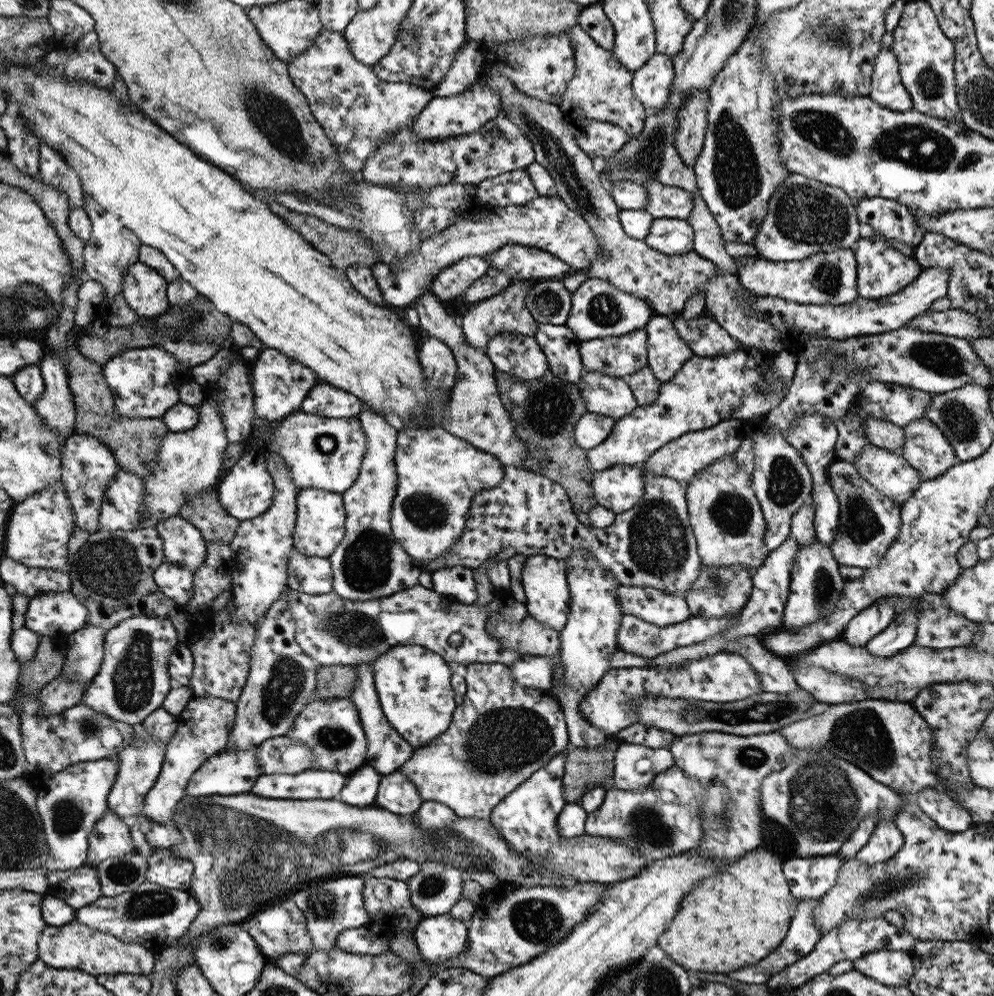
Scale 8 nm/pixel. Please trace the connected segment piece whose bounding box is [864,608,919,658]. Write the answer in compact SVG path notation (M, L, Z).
M917 608L907 610L902 616L896 617L880 634L871 638L865 644L865 649L878 658L896 656L900 651L913 645L918 617Z

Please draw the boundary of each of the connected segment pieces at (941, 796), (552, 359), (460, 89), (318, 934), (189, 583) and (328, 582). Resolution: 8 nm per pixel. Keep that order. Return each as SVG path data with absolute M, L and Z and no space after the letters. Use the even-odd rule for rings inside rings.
M931 786L917 793L917 803L942 830L948 832L964 832L975 828L969 811L953 801L944 792Z
M539 324L535 339L544 351L549 370L554 377L579 385L584 368L580 360L579 341L575 334L565 325Z
M469 41L454 57L454 62L446 76L432 91L434 97L456 96L466 92L477 81L479 73L485 69L485 54L480 44Z
M342 875L310 881L290 898L307 918L307 928L314 942L313 950L333 949L337 944L338 933L371 924L371 914L364 903L364 890L363 876Z
M165 560L158 566L153 578L178 607L185 605L193 597L193 572L186 565Z
M293 550L288 564L287 587L304 594L328 594L333 589L333 570L329 558L306 556Z

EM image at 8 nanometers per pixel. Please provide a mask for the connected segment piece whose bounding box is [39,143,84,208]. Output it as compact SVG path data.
M44 143L39 147L39 174L42 181L64 191L70 205L83 208L84 192L77 172L68 166L57 150Z

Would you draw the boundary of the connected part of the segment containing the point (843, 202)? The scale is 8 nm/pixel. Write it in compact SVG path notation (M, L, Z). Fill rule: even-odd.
M791 173L770 198L768 214L752 246L771 262L802 261L822 252L854 249L861 238L855 205L844 190Z

